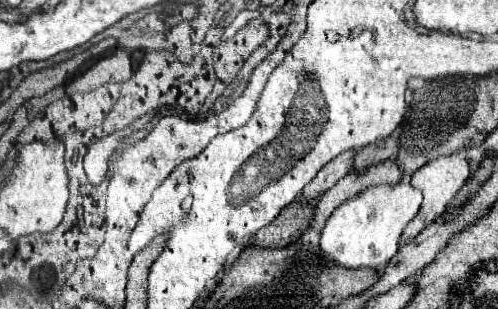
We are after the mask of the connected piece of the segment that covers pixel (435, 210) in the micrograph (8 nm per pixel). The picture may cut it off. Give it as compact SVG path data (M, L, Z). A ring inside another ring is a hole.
M455 151L453 155L445 155L437 161L431 161L431 163L425 163L425 167L417 169L411 177L411 185L413 187L419 187L423 191L423 203L421 203L421 209L419 213L413 217L413 221L409 221L409 225L405 227L403 231L403 239L411 241L415 239L421 229L425 229L429 223L433 223L443 211L445 207L453 201L453 197L457 195L457 191L463 187L463 183L467 181L469 177L469 163L467 163L467 151Z

